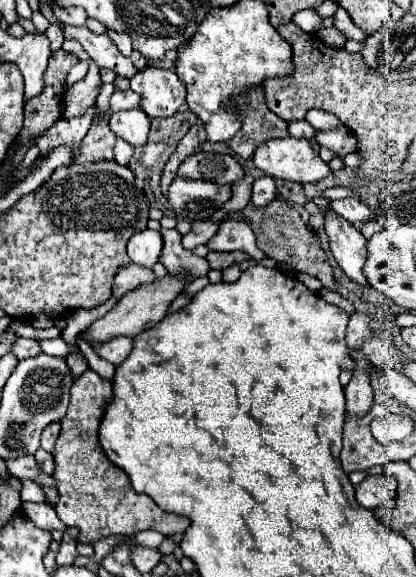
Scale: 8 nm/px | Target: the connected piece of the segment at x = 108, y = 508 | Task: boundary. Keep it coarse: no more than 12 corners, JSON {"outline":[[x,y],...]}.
{"outline":[[105,379],[71,385],[55,511],[81,543],[189,519],[135,493],[99,445]]}

